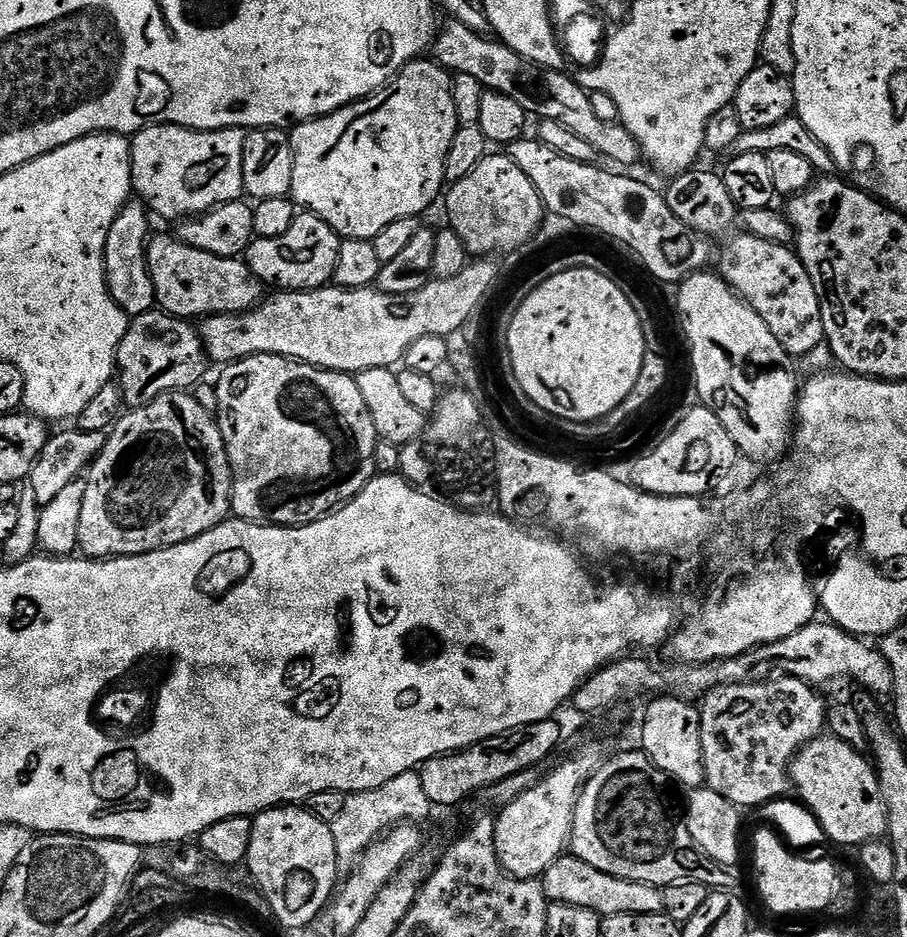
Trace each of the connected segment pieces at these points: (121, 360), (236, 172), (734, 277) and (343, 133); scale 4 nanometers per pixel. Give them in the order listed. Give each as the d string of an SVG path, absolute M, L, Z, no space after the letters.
M153 310L141 316L131 317L128 332L122 338L116 355L116 372L120 386L121 401L129 409L141 408L167 392L177 390L192 390L205 379L204 364L206 365L206 353L204 344L200 341L197 329L187 320L180 320L168 312Z
M153 124L151 128L144 128L131 137L132 186L135 195L155 215L157 212L162 219L175 222L199 217L219 204L241 199L245 195L242 178L245 135L243 128L219 128L213 132L195 132L192 128L180 128L176 124Z
M751 234L743 235L736 236L729 242L728 249L725 250L724 257L720 260L718 274L762 317L766 326L770 326L770 334L774 334L774 338L778 338L778 342L789 357L802 358L807 352L814 350L814 346L825 343L820 303L818 294L814 290L814 282L810 278L806 266L802 266L800 257L789 245L766 242Z
M432 58L411 60L389 84L385 84L373 96L368 96L364 100L355 100L352 104L347 104L345 108L334 110L334 114L326 114L313 120L307 120L291 129L290 139L292 142L292 157L294 158L291 199L303 211L313 212L318 218L322 218L322 222L329 224L337 236L345 240L372 240L378 234L382 234L382 230L386 230L386 226L390 226L390 222L398 222L398 218L423 217L423 212L435 202L436 195L440 192L440 187L442 187L442 192L446 184L444 178L446 154L450 150L450 142L454 142L454 134L460 125L460 120L454 110L452 76L448 69Z

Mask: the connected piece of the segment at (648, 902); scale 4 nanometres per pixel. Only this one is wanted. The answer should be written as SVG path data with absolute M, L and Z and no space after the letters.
M571 854L561 856L554 862L554 866L547 868L542 883L544 893L551 903L582 906L586 910L594 910L602 918L610 914L650 914L664 911L664 893L653 884L630 882L614 878L610 874L602 874L602 870L594 870L594 866Z

